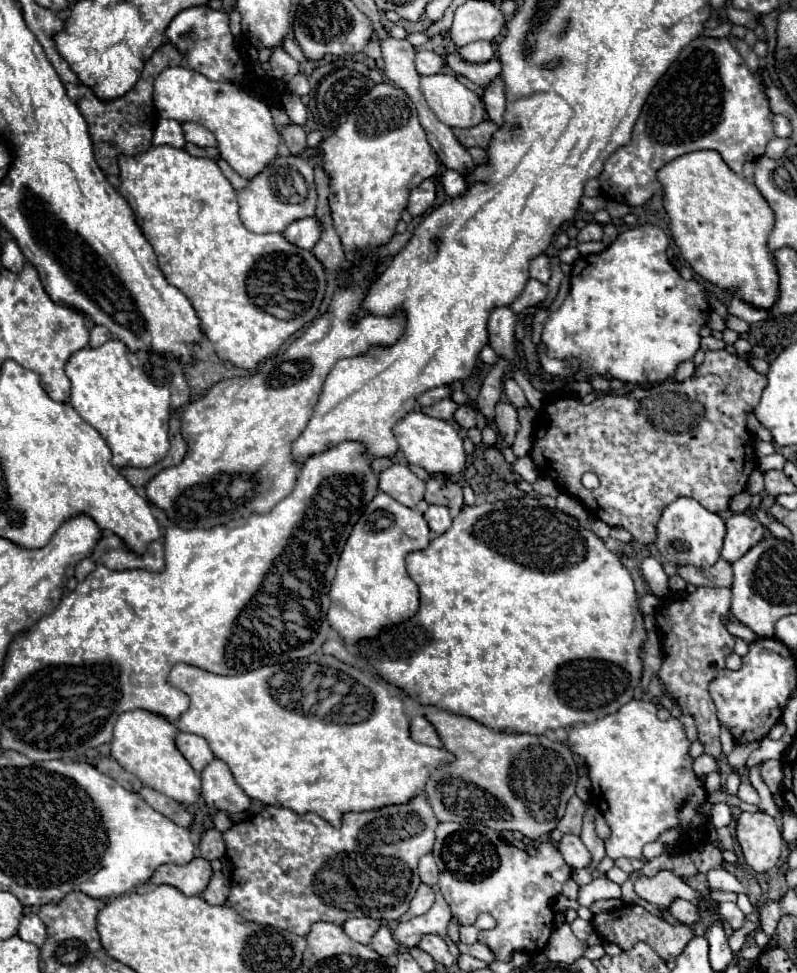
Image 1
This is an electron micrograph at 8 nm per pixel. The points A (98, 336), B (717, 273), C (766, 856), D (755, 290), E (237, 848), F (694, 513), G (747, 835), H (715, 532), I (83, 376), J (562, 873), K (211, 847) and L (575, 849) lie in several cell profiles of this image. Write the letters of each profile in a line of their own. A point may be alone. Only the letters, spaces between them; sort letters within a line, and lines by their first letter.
A
B D
C G
E
F H
I
J
K
L

